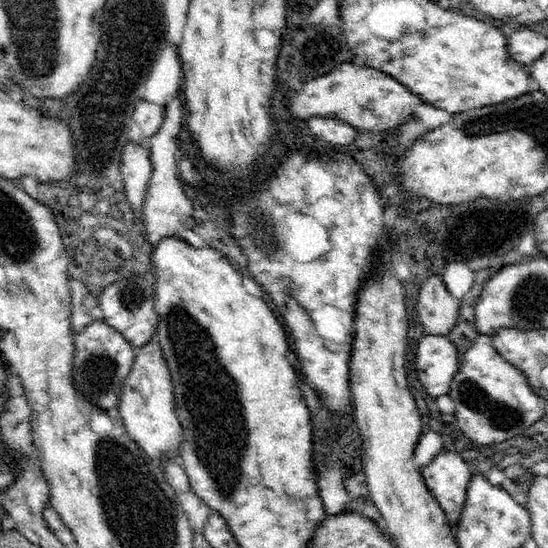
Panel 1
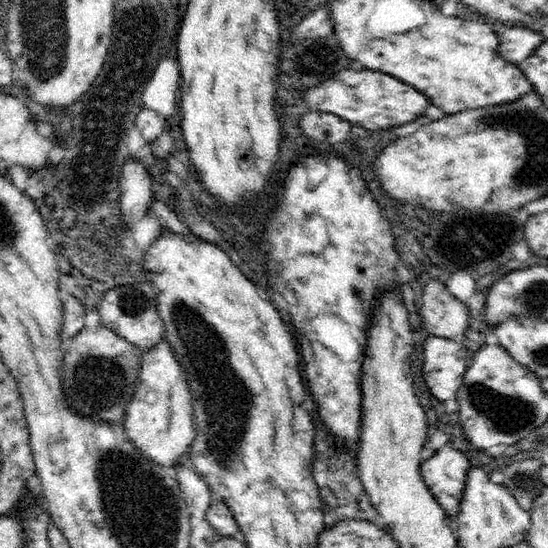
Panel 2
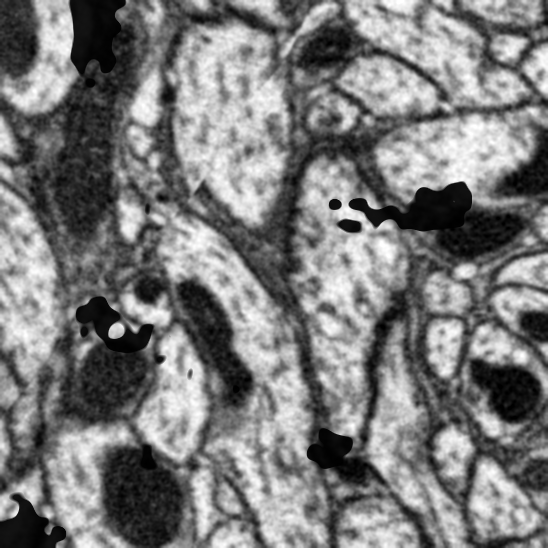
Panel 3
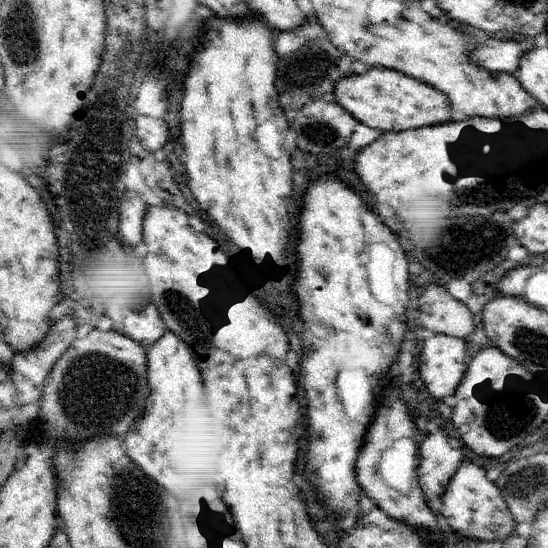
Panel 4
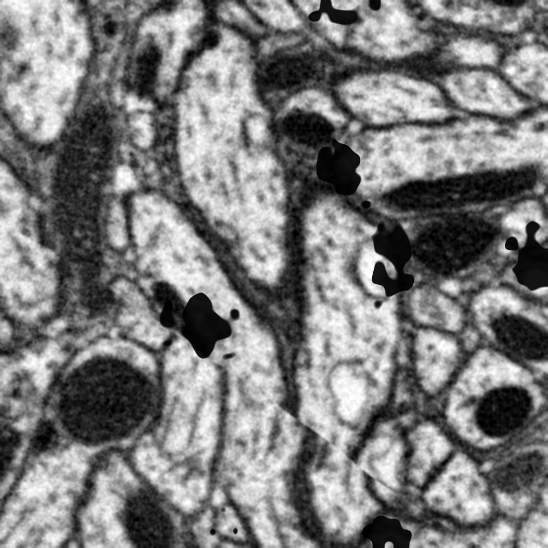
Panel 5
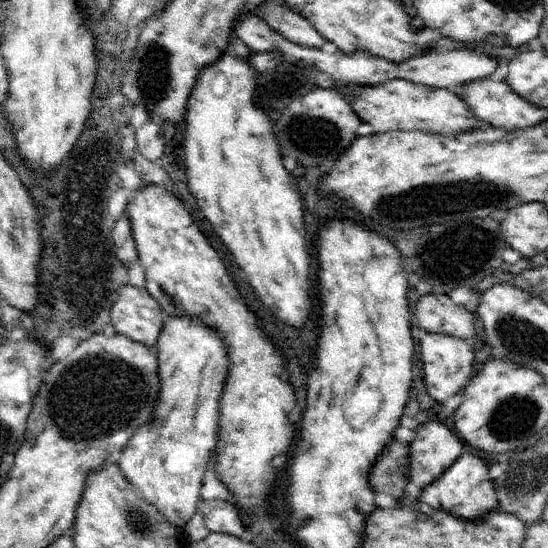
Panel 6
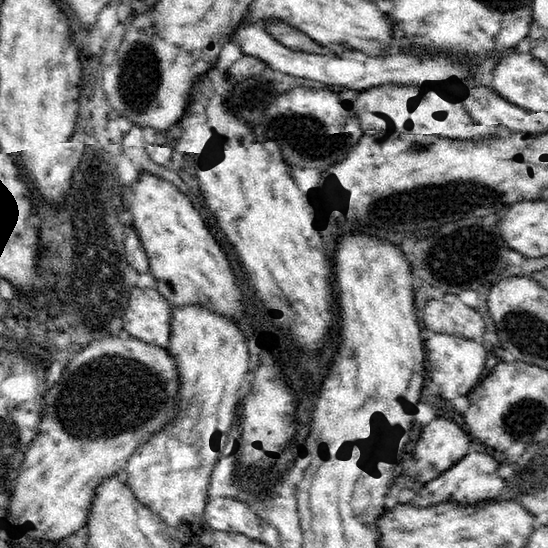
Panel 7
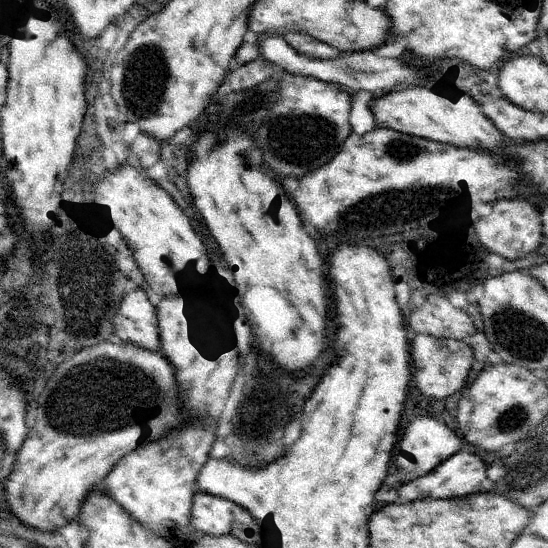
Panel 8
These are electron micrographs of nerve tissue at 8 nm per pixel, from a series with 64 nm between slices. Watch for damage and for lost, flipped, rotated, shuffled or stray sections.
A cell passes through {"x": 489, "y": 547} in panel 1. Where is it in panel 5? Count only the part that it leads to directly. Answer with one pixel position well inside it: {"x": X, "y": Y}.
{"x": 459, "y": 491}

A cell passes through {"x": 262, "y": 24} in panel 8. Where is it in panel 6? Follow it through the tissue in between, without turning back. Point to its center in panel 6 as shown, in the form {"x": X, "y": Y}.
{"x": 357, "y": 20}

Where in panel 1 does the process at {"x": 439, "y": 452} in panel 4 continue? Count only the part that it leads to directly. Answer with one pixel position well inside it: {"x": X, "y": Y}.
{"x": 449, "y": 477}

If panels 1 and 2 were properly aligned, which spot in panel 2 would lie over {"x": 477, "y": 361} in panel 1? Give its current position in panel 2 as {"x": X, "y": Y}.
{"x": 485, "y": 360}

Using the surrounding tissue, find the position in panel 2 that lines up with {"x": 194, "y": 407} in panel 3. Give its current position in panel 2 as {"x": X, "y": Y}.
{"x": 187, "y": 423}

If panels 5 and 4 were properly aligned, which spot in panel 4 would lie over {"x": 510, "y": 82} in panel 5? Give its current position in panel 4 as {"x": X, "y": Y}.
{"x": 519, "y": 88}

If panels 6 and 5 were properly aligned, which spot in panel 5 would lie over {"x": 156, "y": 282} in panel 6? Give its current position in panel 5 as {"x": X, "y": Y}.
{"x": 147, "y": 276}

